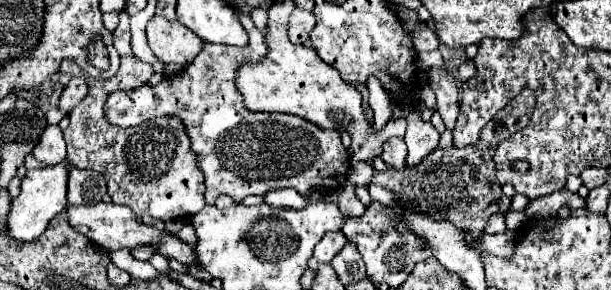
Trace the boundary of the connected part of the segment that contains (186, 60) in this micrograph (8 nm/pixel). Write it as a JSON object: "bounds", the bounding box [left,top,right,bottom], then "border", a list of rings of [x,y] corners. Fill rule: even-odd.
{"bounds":[147,17,203,67],"border":[[[153,17],[147,23],[147,39],[149,47],[163,63],[177,63],[183,67],[187,67],[203,47],[203,41],[191,29],[163,17]]]}

